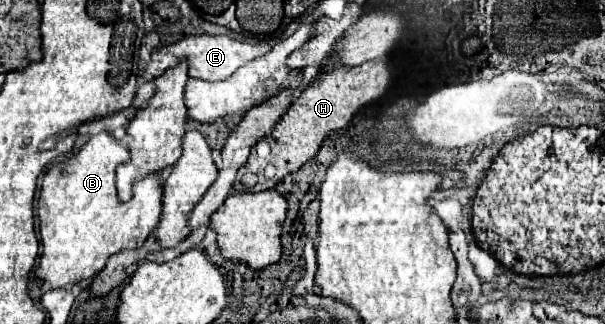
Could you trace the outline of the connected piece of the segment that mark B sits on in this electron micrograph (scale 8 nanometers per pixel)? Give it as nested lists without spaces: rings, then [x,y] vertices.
[[[104,130],[90,136],[78,154],[48,168],[38,200],[42,240],[42,258],[34,272],[38,280],[50,284],[52,288],[64,288],[78,284],[80,280],[90,280],[106,266],[112,254],[144,244],[160,222],[162,186],[158,184],[158,174],[146,176],[134,184],[132,200],[120,204],[114,170],[118,164],[128,160],[130,154],[126,146]]]

